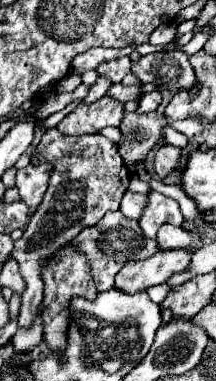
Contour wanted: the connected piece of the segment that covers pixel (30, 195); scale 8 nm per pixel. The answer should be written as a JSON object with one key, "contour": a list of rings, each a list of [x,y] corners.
{"contour":[[[43,163],[39,167],[27,165],[25,169],[17,171],[17,189],[21,195],[21,201],[29,205],[29,209],[35,209],[41,203],[41,197],[47,191],[49,181],[49,165]]]}

